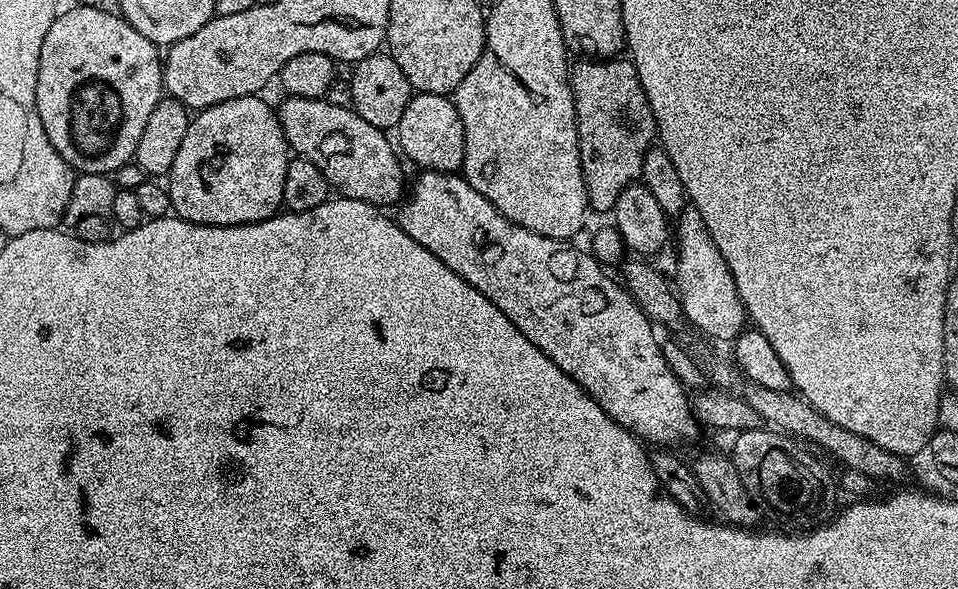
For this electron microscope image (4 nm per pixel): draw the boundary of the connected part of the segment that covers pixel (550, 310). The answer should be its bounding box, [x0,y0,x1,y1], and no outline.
[398,172,698,446]

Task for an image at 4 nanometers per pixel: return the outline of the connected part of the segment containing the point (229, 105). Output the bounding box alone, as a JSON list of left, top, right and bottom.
[166,95,290,228]

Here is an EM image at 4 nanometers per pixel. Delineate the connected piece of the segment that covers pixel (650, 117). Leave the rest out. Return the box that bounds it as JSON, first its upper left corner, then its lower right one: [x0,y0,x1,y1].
[570,58,657,214]

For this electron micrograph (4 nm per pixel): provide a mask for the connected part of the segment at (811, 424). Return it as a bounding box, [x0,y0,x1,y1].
[707,364,908,482]

